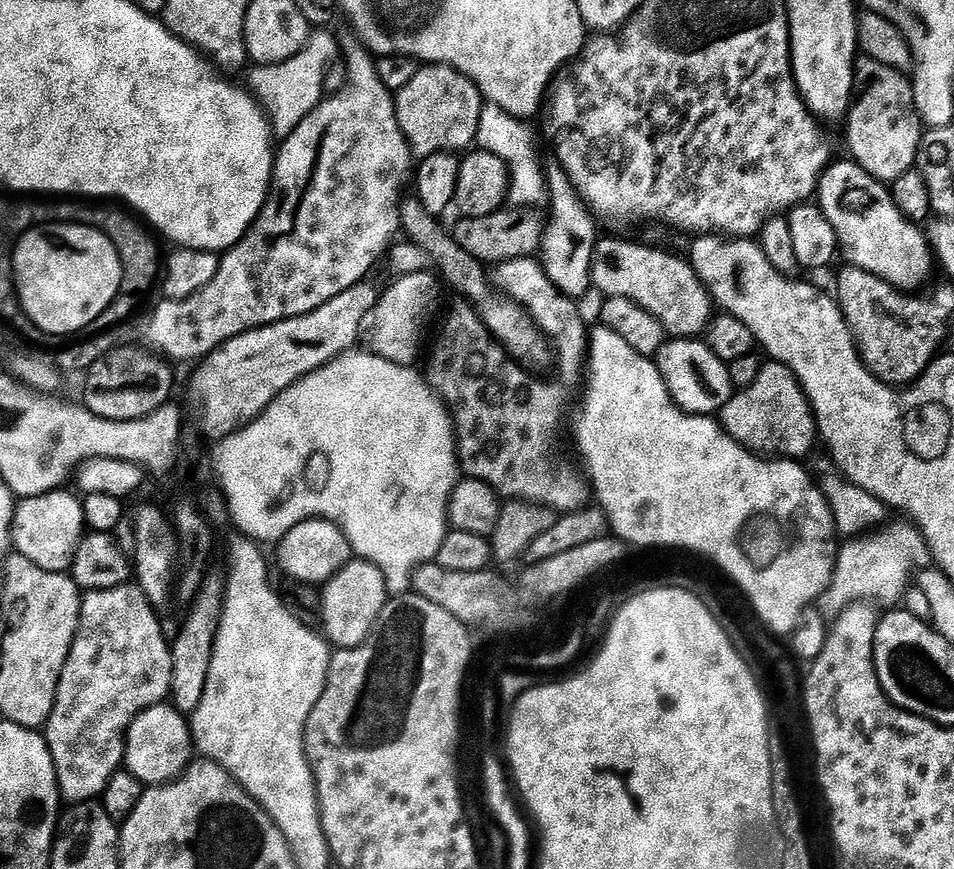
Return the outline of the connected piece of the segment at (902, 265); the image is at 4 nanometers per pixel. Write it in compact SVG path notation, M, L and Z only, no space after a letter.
M845 158L841 164L836 163L829 163L823 174L820 175L818 203L820 209L826 214L826 218L830 218L830 226L834 226L834 234L840 239L842 256L849 260L847 263L881 276L897 286L922 281L929 274L932 268L932 258L934 259L934 252L930 247L925 229L919 224L911 224L900 213L898 206L894 206L891 191L879 180L866 174L862 166L858 166L848 158Z

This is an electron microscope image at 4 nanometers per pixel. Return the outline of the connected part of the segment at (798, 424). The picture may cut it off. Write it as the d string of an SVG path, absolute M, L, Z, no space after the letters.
M779 362L762 365L741 392L740 389L733 391L719 410L718 423L734 442L765 458L804 458L800 456L806 455L818 442L816 417L812 415L812 404L804 387L800 379Z

